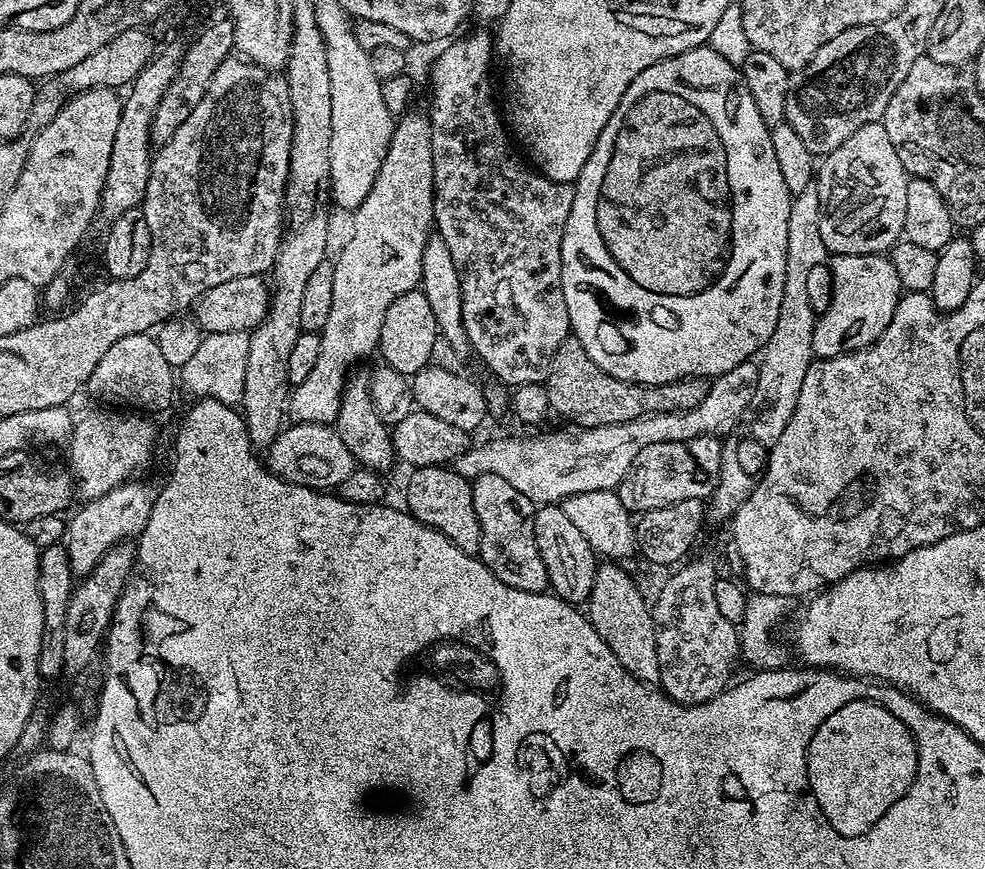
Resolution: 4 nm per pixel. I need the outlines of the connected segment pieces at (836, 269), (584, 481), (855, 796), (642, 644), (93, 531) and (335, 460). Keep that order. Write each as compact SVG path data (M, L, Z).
M833 255L830 267L832 297L829 308L817 315L813 336L813 354L821 360L857 352L873 344L882 330L890 326L890 318L894 318L894 310L902 295L898 270L894 270L887 255Z
M743 360L738 366L734 366L734 370L726 370L726 374L715 377L710 386L710 394L706 394L706 398L702 401L702 406L694 406L694 410L682 410L681 412L667 412L666 414L650 414L642 418L634 418L634 422L618 422L614 426L598 426L597 428L586 428L583 430L572 430L576 432L544 432L541 436L504 436L501 440L492 440L489 444L473 443L462 454L458 454L456 460L453 460L450 467L453 472L460 476L465 476L467 480L473 481L482 474L498 474L498 478L506 478L506 482L510 482L510 486L514 486L514 490L518 490L518 494L526 494L526 498L530 498L532 503L537 506L545 504L559 505L568 496L583 494L586 491L610 491L620 485L622 478L626 476L630 470L630 466L634 462L634 458L638 454L642 454L642 450L646 450L646 446L654 446L654 442L688 442L690 438L698 438L699 436L714 436L717 438L728 438L732 431L736 428L736 423L744 416L744 411L748 407L753 407L756 398L756 387L758 386L758 367L753 364L752 360Z
M875 700L847 703L830 714L807 747L808 788L836 833L864 836L890 806L904 796L917 772L912 732Z
M606 560L596 567L594 586L586 601L586 615L598 636L613 651L618 662L636 680L649 686L660 681L657 634L648 602L633 578L615 561Z
M133 478L118 485L102 497L81 503L81 508L77 507L71 513L72 521L69 519L66 524L66 549L73 577L88 576L102 554L106 554L106 550L124 540L139 537L152 513L152 504L158 499L157 485L143 484L140 480L142 479Z
M294 422L282 428L264 454L268 471L291 484L317 491L337 489L356 466L346 444L331 425Z

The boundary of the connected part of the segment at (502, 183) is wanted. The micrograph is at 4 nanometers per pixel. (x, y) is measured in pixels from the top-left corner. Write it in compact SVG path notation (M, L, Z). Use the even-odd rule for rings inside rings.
M491 31L489 32L472 32L465 40L461 38L453 39L451 42L445 43L444 48L440 52L440 57L432 64L432 97L428 100L428 108L426 107L426 115L430 126L432 127L432 165L434 166L434 194L432 195L432 218L434 221L435 231L446 242L446 246L450 250L450 255L454 257L454 266L458 266L458 282L462 286L462 320L466 326L466 334L468 335L468 342L473 353L477 352L480 355L480 360L501 380L504 384L510 384L509 386L517 386L521 384L544 384L548 378L548 371L550 370L550 362L554 358L554 350L558 350L558 346L562 346L562 342L570 335L570 329L568 326L568 311L566 310L566 302L564 301L564 295L562 294L562 286L560 285L560 279L562 278L562 238L564 237L564 231L566 230L566 222L570 218L570 210L574 206L574 194L576 193L575 187L572 184L559 184L554 182L550 178L546 178L542 173L537 172L535 167L529 166L526 163L525 157L512 149L513 141L510 139L509 129L500 121L500 112L496 109L496 104L492 101L492 56L494 60L494 36Z

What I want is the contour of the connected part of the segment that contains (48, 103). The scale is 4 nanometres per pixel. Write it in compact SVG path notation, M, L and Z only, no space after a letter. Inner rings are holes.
M131 28L122 30L118 38L106 42L106 46L98 46L94 54L86 54L83 62L77 62L75 66L70 66L70 70L62 70L62 74L47 77L37 87L34 106L30 110L30 118L27 127L32 130L44 128L62 110L62 106L68 101L68 97L75 96L78 92L85 92L91 88L110 88L113 90L123 89L131 85L134 78L152 61L158 44L152 41L151 31L143 28Z

